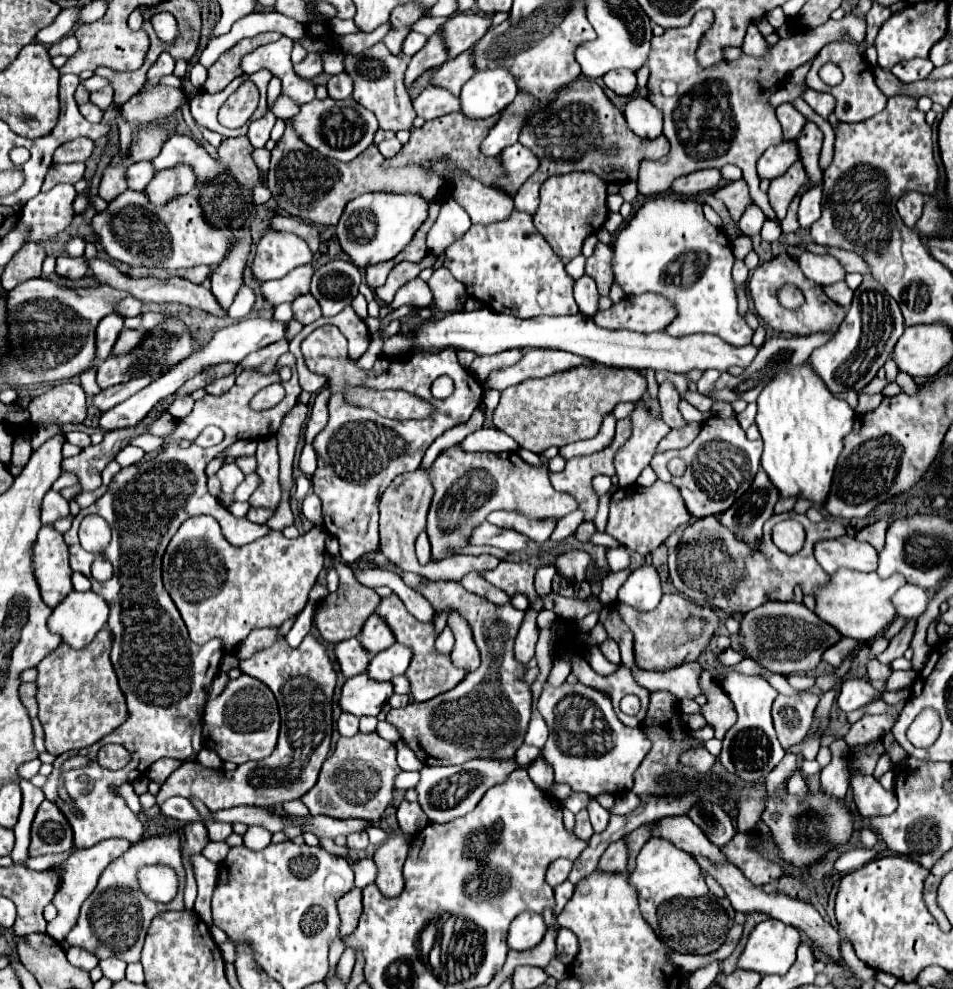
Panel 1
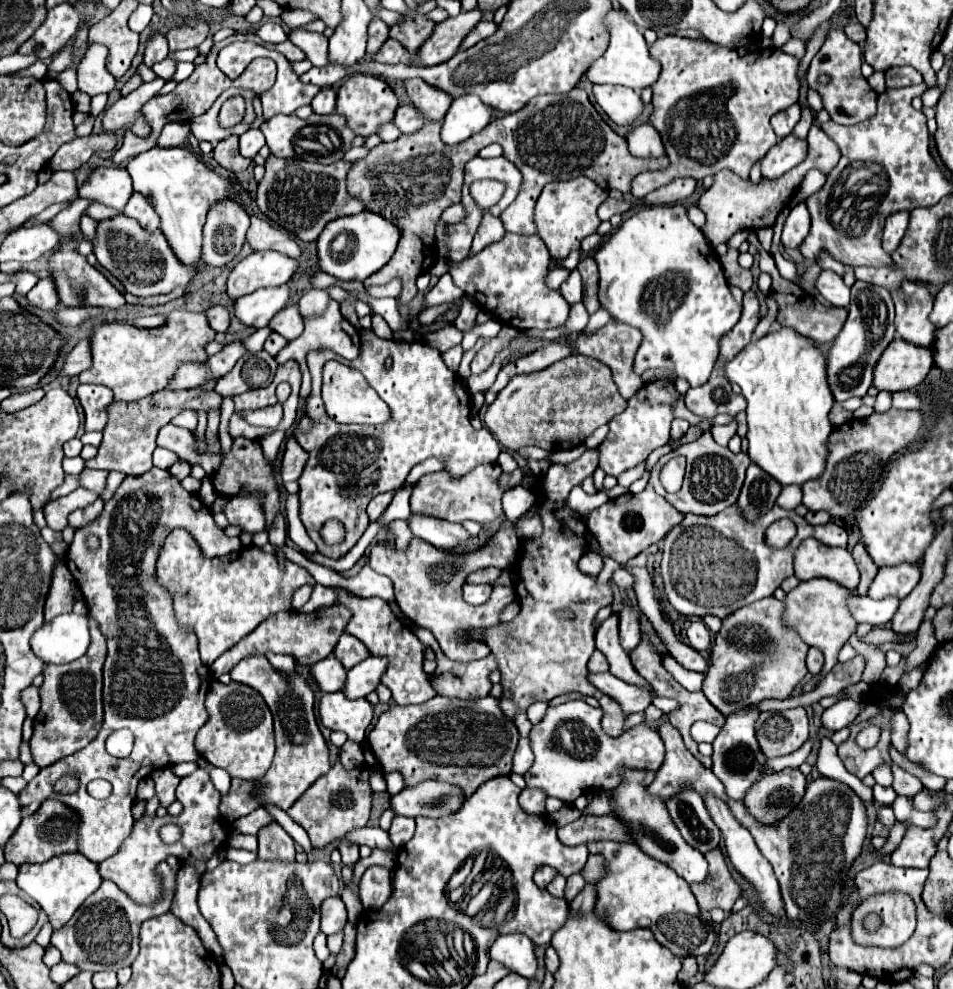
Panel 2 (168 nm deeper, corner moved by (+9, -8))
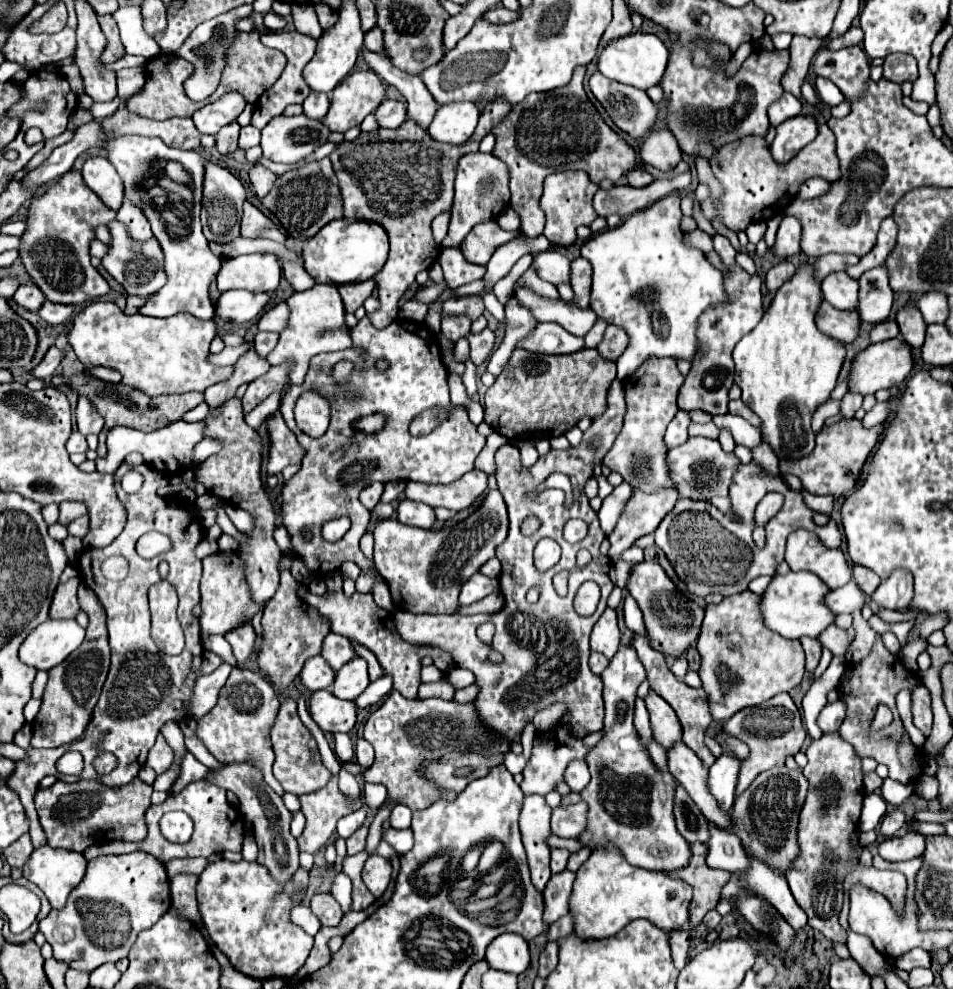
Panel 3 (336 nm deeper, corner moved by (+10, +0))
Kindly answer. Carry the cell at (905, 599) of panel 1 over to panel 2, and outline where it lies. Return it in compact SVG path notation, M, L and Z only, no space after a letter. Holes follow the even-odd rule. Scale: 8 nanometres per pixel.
M852 596L848 600L850 612L858 622L866 622L872 626L886 626L892 622L900 600L898 598L884 598L884 600L872 600L868 596Z

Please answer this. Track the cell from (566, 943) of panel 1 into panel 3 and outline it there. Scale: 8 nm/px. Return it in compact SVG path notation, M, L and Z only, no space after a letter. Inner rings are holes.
M549 942L545 946L545 950L541 952L541 958L539 958L539 964L547 966L549 972L557 966L557 954L559 954L559 942Z

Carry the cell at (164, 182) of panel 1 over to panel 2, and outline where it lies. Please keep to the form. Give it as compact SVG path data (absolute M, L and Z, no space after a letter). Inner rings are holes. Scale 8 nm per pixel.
M134 192L122 212L128 214L130 218L136 218L140 222L140 226L146 230L156 230L160 226L160 216L154 214L152 204L142 194Z

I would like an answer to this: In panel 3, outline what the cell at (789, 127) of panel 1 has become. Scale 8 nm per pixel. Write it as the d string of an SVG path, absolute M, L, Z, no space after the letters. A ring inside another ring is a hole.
M783 92L783 96L769 106L769 120L773 126L779 126L797 114L801 114L801 100L789 92Z

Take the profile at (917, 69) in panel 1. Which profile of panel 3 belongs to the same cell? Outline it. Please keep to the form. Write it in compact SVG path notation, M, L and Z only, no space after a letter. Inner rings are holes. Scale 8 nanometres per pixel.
M889 54L883 64L883 78L897 82L897 84L901 84L905 80L915 82L915 78L917 78L915 58L907 56L907 54Z

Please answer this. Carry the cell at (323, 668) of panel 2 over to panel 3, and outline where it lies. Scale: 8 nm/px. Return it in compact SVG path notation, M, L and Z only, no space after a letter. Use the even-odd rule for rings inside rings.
M313 656L311 660L305 662L299 678L309 692L317 692L317 690L325 690L333 684L335 672L321 656Z

